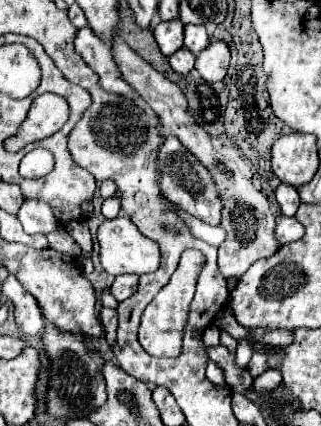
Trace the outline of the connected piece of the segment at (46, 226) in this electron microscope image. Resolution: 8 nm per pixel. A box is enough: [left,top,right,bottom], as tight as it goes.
[17,202,61,234]

